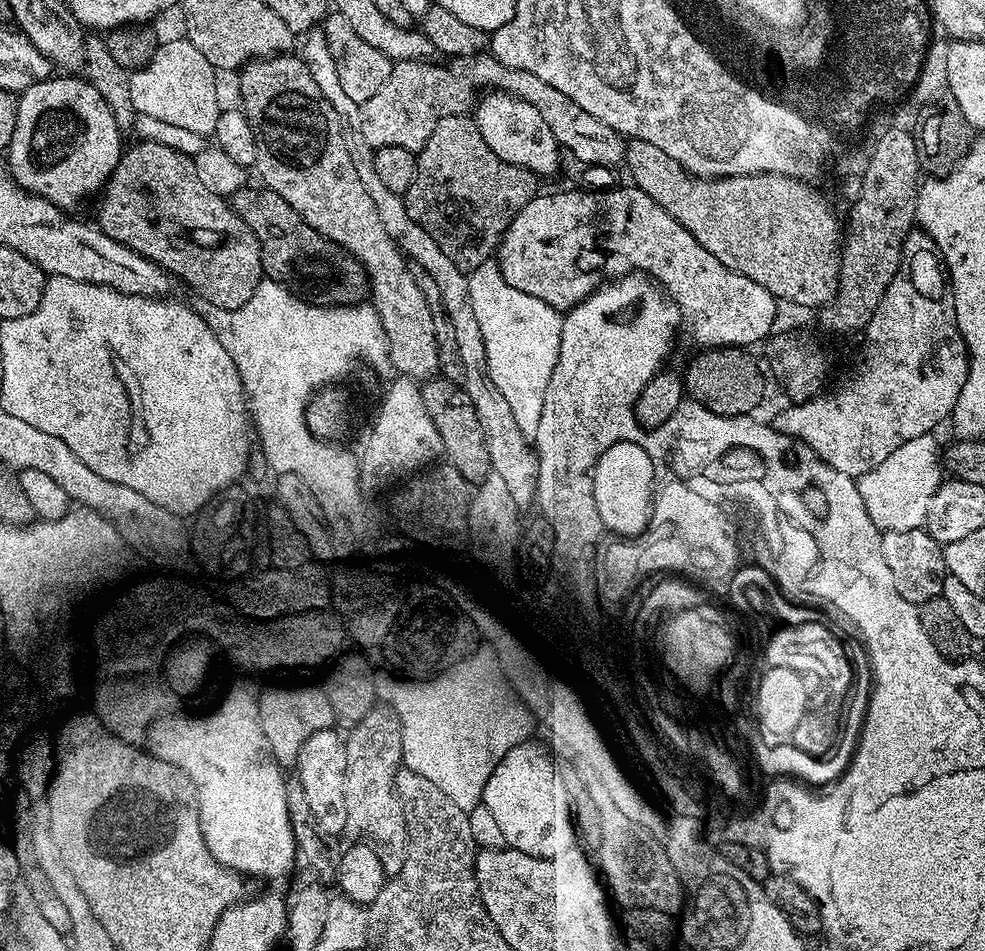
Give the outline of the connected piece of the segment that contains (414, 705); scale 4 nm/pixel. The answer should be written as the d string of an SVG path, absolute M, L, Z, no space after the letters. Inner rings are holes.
M483 647L472 657L463 657L429 680L397 678L384 668L380 672L375 671L372 677L373 697L386 703L383 705L393 712L399 722L403 767L439 793L457 812L465 814L481 805L486 782L498 762L514 746L525 743L531 737L529 735L532 728L534 729L532 713L511 696L506 684L502 684L504 675L495 651L491 647Z

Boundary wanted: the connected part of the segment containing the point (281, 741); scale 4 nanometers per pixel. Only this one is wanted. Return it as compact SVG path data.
M272 688L258 700L258 723L272 751L272 757L281 769L295 765L300 751L314 734L327 732L333 727L332 711L326 694L316 688Z

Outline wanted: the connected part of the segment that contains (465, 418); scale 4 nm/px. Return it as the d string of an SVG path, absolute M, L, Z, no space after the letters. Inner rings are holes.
M437 374L420 384L422 402L426 402L426 410L430 410L430 418L434 418L434 426L438 426L438 434L442 438L443 455L447 463L452 464L469 482L479 482L489 475L492 463L486 444L484 426L478 416L478 410L470 402L470 394L455 380L449 380L443 374Z

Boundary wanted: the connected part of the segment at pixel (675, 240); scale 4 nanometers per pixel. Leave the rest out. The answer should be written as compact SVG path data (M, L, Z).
M617 186L603 190L579 190L580 192L552 192L549 196L537 194L526 206L522 206L522 210L513 218L510 226L504 231L503 238L500 239L498 263L502 270L502 276L506 278L506 282L510 286L514 286L514 290L522 290L526 294L534 294L534 298L542 298L542 302L546 302L550 306L567 310L580 304L609 278L626 276L629 272L639 270L651 277L653 281L659 282L664 291L672 297L680 311L683 331L688 331L689 338L694 343L700 344L696 346L701 349L752 346L748 344L758 343L757 345L759 345L761 342L767 341L777 327L775 324L778 301L775 296L770 294L770 290L766 290L766 286L758 286L758 282L752 282L750 278L746 278L742 274L722 266L722 262L718 262L718 258L714 258L714 254L710 254L710 250L706 250L698 243L694 238L694 234L690 234L690 230L686 230L673 216L666 214L666 210L662 210L662 206L658 206L658 202L654 202L654 198L650 198L650 194L646 194L641 188L635 186L627 187Z

